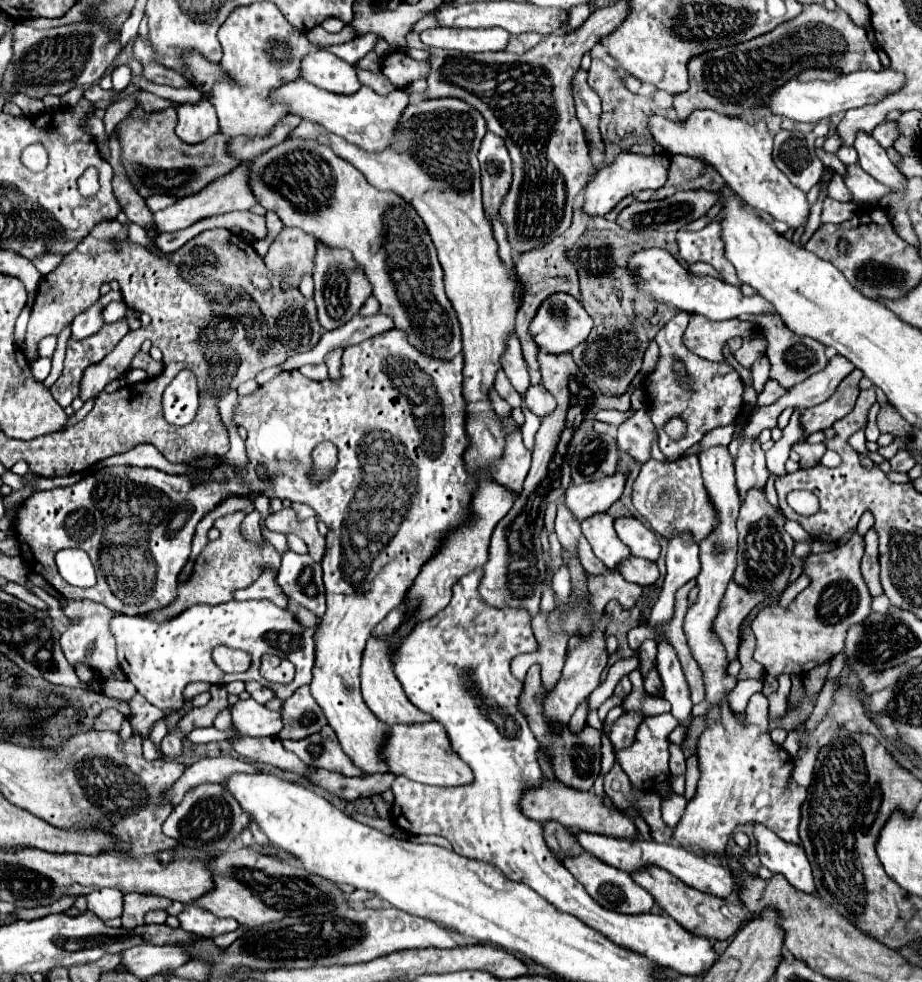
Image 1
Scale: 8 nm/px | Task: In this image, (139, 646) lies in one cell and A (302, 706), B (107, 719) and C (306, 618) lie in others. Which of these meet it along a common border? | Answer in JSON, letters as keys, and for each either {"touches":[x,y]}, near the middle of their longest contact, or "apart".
{"A":{"touches":[295,690]},"B":"apart","C":{"touches":[299,622]}}

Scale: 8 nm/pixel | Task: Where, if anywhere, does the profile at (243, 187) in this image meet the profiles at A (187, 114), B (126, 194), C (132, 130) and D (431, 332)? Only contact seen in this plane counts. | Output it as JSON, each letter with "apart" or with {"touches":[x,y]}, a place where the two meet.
{"A":"apart","B":{"touches":[151,223]},"C":{"touches":[210,183]},"D":{"touches":[250,183]}}

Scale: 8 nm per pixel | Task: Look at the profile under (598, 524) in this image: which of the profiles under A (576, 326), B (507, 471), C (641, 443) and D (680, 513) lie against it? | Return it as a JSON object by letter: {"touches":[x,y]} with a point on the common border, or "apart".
{"A":"apart","B":"apart","C":"apart","D":"apart"}

